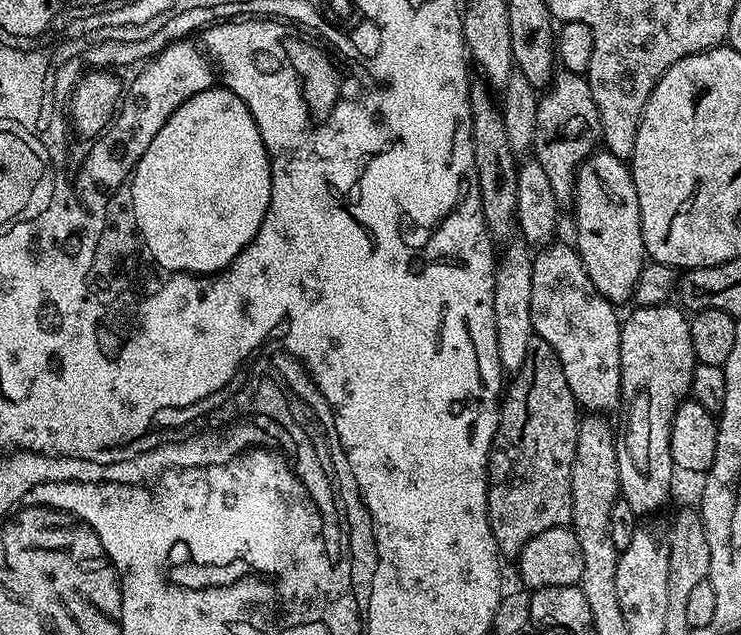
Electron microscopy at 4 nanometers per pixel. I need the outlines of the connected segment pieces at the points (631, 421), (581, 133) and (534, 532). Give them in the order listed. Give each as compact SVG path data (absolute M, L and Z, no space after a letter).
M667 302L660 305L633 307L633 312L623 317L620 326L620 399L624 421L616 441L616 465L620 496L637 514L656 512L668 498L672 488L674 469L670 458L670 426L676 405L691 390L691 376L698 363L690 338L690 320L683 307Z
M557 71L538 102L534 158L550 178L550 190L558 202L571 201L576 190L576 171L601 143L600 115L587 79L578 72Z
M533 339L531 346L526 350L526 360L522 362L522 366L514 373L511 380L512 385L509 388L507 385L502 396L500 421L492 439L492 448L488 451L488 521L490 522L490 530L496 539L497 549L501 553L512 552L512 554L516 554L530 538L534 538L551 528L567 525L572 519L572 464L576 460L576 433L578 431L576 412L578 413L578 405L576 399L570 394L570 386L566 386L566 374L562 374L562 366L558 362L554 350L550 350L550 346L546 346L546 342L541 340Z

